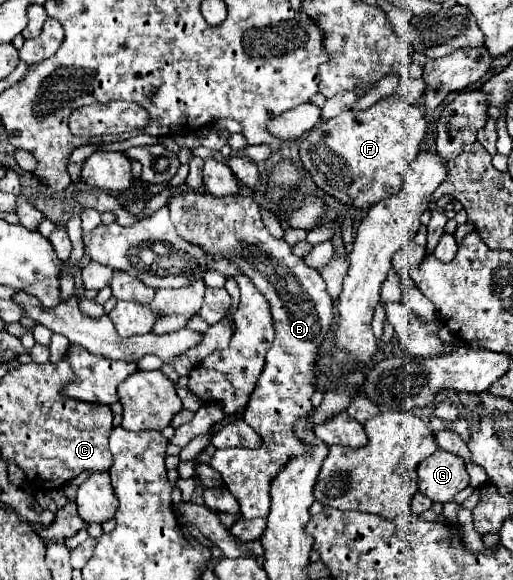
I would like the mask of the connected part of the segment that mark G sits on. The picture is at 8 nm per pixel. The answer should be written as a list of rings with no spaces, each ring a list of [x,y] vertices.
[[[436,449],[418,465],[418,491],[434,503],[448,503],[468,487],[466,463],[458,455]]]

